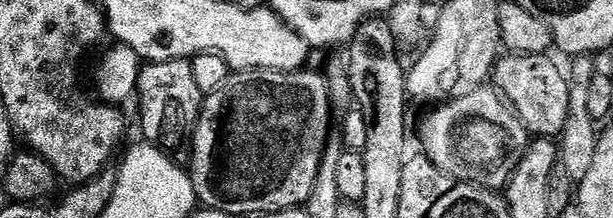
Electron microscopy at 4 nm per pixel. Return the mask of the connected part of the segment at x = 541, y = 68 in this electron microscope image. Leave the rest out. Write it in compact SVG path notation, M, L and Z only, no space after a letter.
M507 52L499 56L492 72L497 92L525 123L527 130L538 139L554 139L561 134L568 119L569 83L567 74L558 70L550 57L540 54Z

